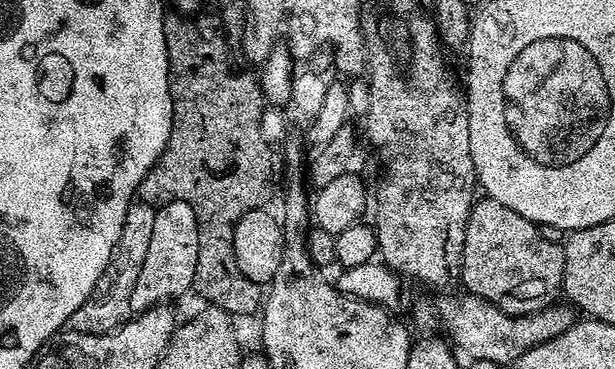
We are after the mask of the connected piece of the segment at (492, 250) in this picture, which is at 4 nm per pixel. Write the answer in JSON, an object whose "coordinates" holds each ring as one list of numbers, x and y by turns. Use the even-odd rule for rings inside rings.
{"coordinates":[[480,198,473,203,468,215,459,279,464,280,465,286,468,287,465,289,471,295,481,296,491,304,497,304,512,316,537,312,548,307,561,295,564,286,564,250,559,244,546,242,539,227,522,218,522,214,514,214,510,206,502,206,502,202]]}

